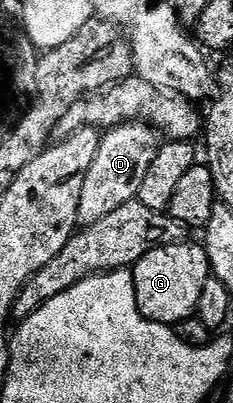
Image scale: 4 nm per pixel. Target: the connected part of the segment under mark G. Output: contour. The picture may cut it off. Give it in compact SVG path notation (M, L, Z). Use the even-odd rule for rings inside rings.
M188 244L159 245L131 266L138 307L146 319L175 327L195 314L210 270L203 244Z

